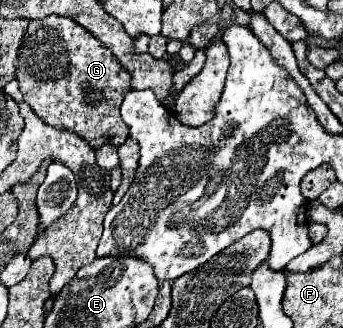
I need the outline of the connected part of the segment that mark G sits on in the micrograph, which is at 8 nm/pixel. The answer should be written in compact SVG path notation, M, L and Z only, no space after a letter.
M64 16L32 20L18 58L16 78L24 100L44 122L74 130L94 150L104 144L120 146L126 142L128 126L120 118L120 104L130 90L130 74L86 28Z

